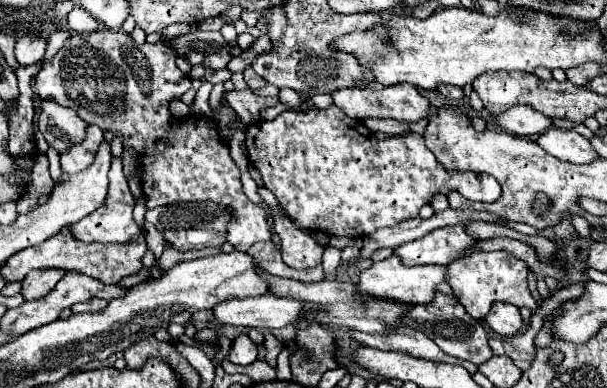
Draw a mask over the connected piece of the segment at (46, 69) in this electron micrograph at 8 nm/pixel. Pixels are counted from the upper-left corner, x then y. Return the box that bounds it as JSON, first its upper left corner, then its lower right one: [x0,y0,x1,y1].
[36,29,270,251]

